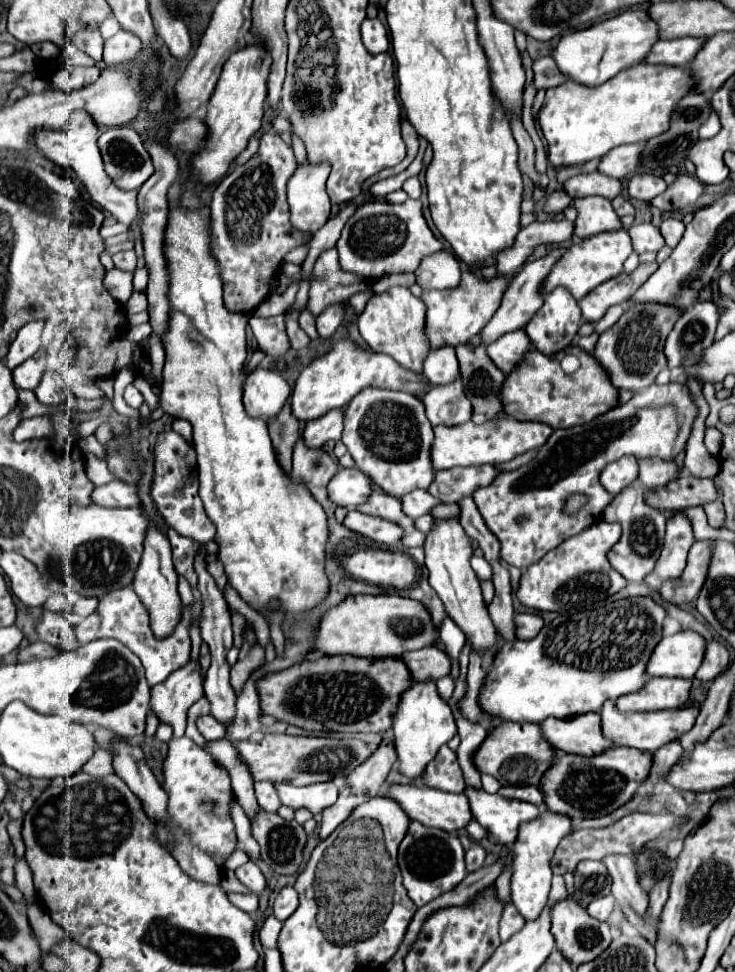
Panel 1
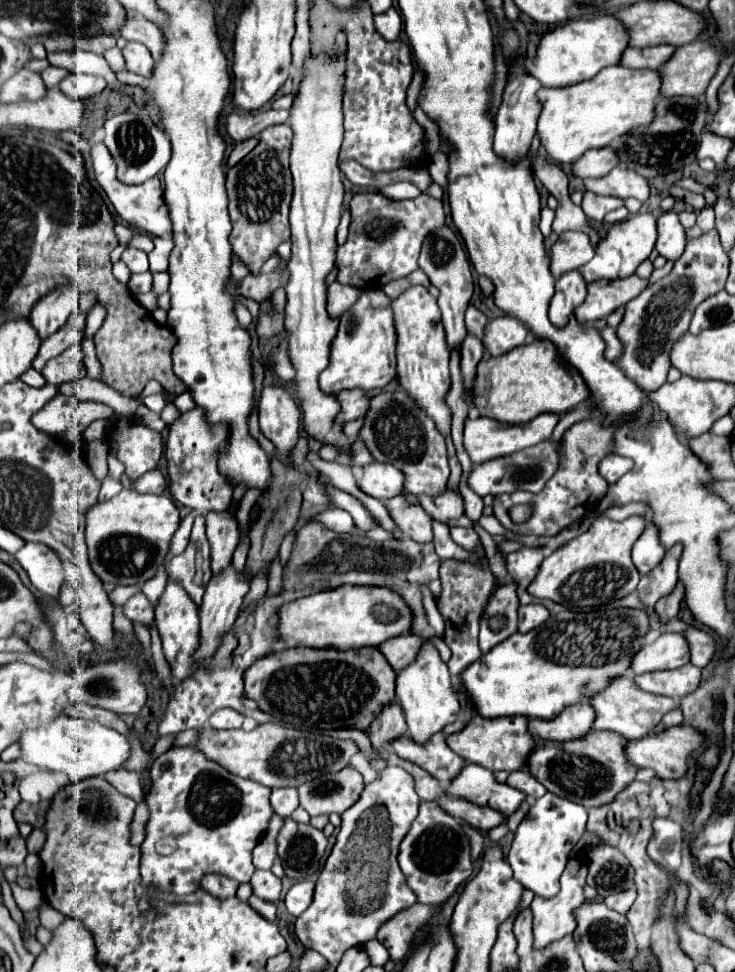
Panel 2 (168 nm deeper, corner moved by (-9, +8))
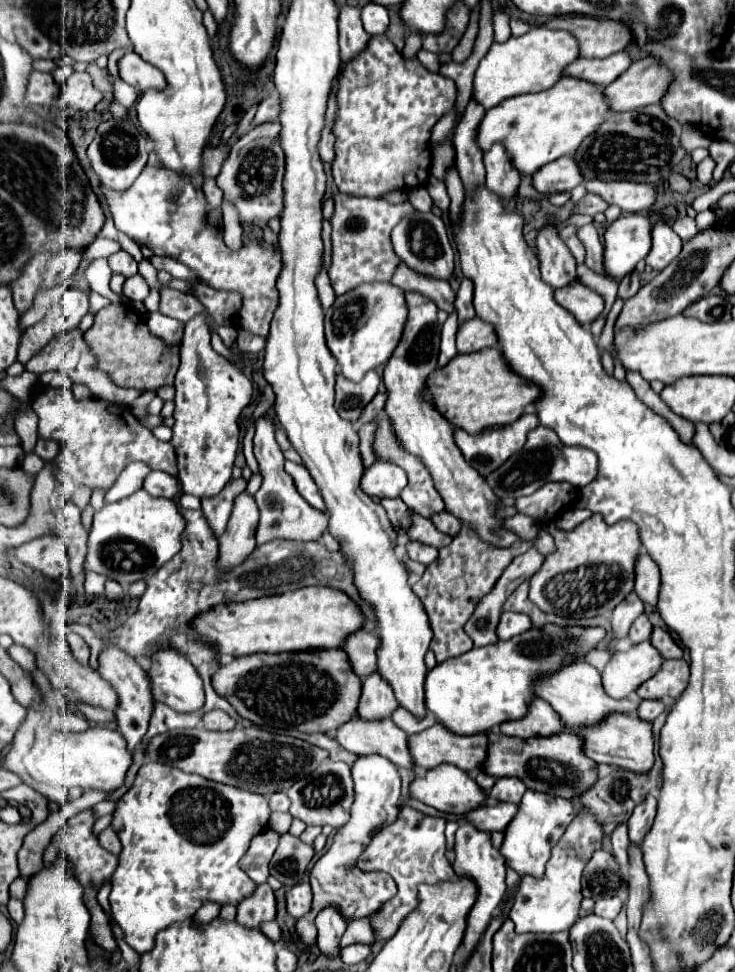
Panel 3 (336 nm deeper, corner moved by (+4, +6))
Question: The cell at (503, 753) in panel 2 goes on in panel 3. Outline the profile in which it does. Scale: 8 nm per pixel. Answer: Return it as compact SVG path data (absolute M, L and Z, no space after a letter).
M436 722L432 728L410 736L412 742L412 758L416 758L416 766L422 768L434 768L438 764L454 764L464 772L474 772L474 770L482 770L486 758L488 758L488 736L486 734L472 734L472 736L458 736L452 730L448 730L444 724Z

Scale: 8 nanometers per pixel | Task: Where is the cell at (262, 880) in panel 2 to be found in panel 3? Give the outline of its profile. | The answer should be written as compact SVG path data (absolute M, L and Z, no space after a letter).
M258 884L250 896L240 900L236 922L248 928L258 928L262 922L274 920L274 916L276 916L274 892L268 884Z

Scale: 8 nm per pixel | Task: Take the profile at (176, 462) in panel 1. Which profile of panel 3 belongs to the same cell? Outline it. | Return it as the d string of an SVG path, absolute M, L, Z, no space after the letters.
M202 316L186 322L180 358L182 364L174 382L176 422L172 426L170 444L178 460L178 480L182 484L182 492L198 498L210 498L230 480L240 440L238 416L242 408L250 404L254 388L238 368L212 350L210 332Z

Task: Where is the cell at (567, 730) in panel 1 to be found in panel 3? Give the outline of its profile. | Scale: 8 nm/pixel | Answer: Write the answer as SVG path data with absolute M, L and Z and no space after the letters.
M542 698L532 702L532 714L528 714L528 718L520 718L520 722L504 722L504 726L500 726L502 734L518 738L554 736L560 734L562 730L564 730L562 716Z

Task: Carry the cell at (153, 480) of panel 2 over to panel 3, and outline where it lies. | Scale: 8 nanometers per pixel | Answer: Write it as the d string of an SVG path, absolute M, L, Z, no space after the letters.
M152 470L146 480L144 480L144 490L152 496L162 496L162 498L174 498L180 490L178 480L166 472Z

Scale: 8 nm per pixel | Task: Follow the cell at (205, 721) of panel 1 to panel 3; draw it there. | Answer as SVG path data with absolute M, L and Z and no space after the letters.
M210 710L204 714L202 720L208 730L232 730L236 726L236 722L222 710Z

